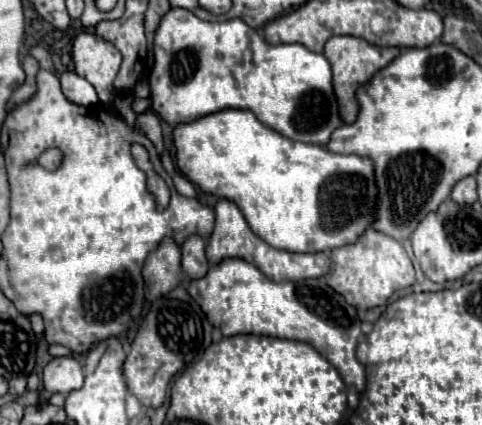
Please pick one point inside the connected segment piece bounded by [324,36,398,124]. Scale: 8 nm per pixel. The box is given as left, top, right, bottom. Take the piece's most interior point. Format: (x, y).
(354, 61)

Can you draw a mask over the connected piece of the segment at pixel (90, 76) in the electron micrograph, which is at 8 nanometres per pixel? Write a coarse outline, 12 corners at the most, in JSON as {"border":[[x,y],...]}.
{"border":[[80,32],[72,46],[76,74],[96,88],[100,102],[116,96],[118,48]]}

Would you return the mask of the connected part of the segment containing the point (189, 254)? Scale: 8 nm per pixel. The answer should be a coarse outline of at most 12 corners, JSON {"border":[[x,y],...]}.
{"border":[[190,236],[182,246],[182,268],[192,280],[210,268],[200,236]]}

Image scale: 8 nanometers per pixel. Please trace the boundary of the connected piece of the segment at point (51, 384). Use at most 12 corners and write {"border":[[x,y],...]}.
{"border":[[54,358],[42,376],[44,388],[70,394],[84,382],[76,358]]}

